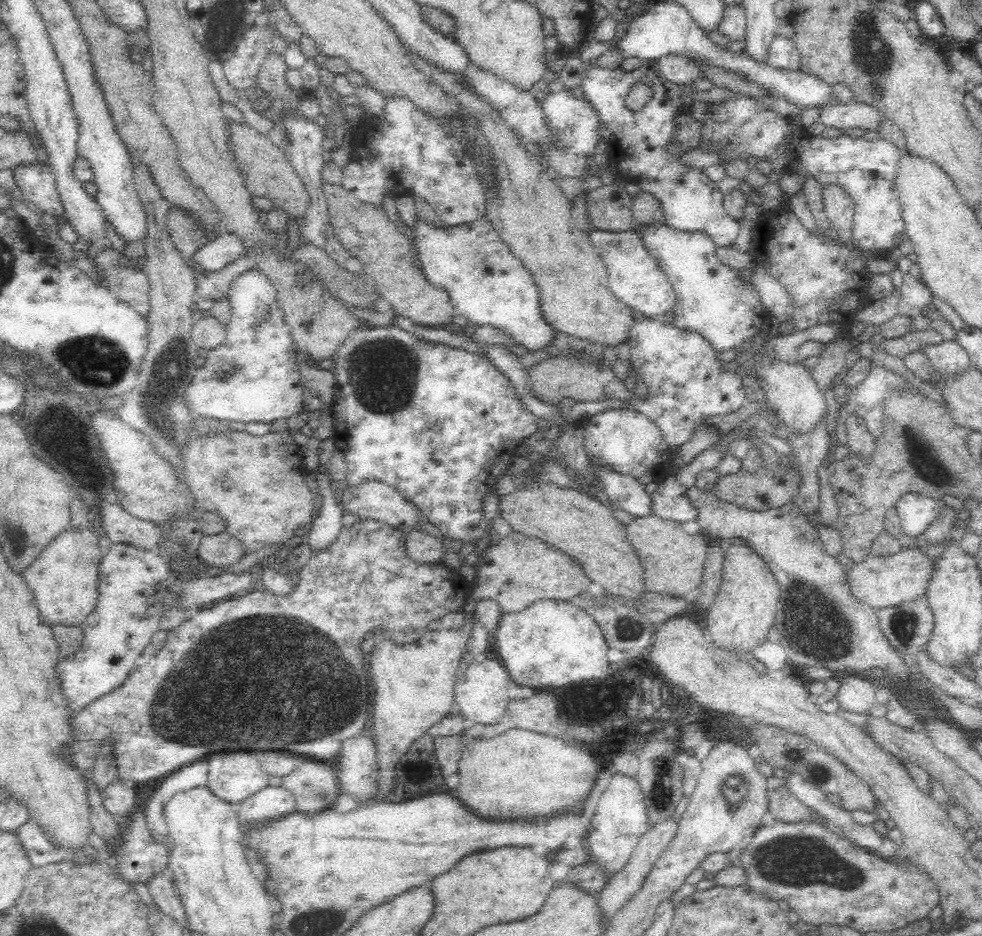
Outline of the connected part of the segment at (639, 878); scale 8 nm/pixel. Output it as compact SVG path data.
M675 812L665 820L653 823L649 826L648 830L640 837L638 844L634 846L626 864L614 874L614 878L612 878L606 888L601 891L601 904L604 904L605 912L609 912L609 916L612 916L614 912L620 910L622 904L628 902L628 900L640 890L646 876L648 876L648 873L652 870L655 860L664 852L664 849L670 844L674 836L676 836L679 821L676 820L674 814Z

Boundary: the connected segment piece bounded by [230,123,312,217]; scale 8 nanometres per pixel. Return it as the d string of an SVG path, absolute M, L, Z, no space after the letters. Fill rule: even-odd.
M230 123L230 131L231 143L240 160L241 169L247 176L247 187L250 192L255 196L268 197L276 207L282 208L289 216L301 217L312 204L312 196L301 176L289 163L285 152L278 148L266 133L253 129L247 123L241 125Z

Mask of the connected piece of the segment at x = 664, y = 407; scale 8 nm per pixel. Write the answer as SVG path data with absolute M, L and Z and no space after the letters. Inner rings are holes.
M663 318L646 319L644 322L636 322L630 328L630 336L627 340L629 350L629 361L631 366L642 376L642 382L648 389L647 399L642 402L633 401L634 409L641 410L653 420L662 431L666 444L673 450L690 442L698 429L702 426L713 428L706 424L710 416L730 414L741 410L748 402L745 378L740 377L736 370L728 370L726 362L718 356L718 350L710 340L706 339L700 332L693 329L680 329L675 325L666 323Z

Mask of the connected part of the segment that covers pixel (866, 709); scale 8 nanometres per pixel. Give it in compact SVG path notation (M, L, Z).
M856 677L838 685L837 700L839 710L851 715L864 716L871 712L871 708L877 703L874 686L868 681Z

